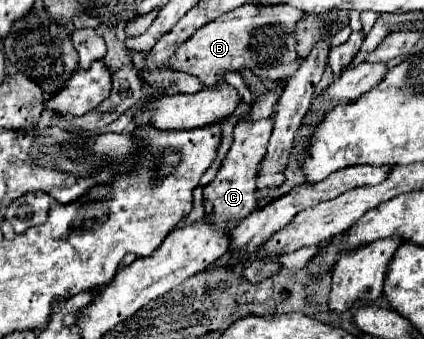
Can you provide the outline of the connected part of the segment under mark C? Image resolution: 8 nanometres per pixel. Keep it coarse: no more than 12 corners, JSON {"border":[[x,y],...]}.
{"border":[[242,118],[215,180],[203,188],[217,222],[257,208],[257,166],[273,118]]}

